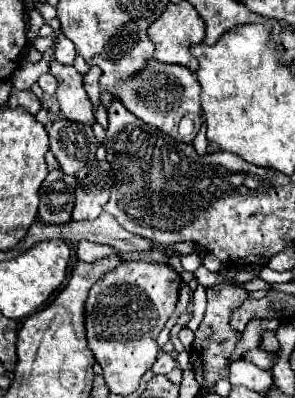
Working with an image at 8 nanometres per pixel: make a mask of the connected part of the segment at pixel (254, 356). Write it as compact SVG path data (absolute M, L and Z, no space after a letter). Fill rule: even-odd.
M260 348L246 350L246 352L242 354L242 358L248 360L248 362L252 362L252 364L256 364L256 366L260 366L260 368L264 368L264 370L268 370L268 368L272 366L272 354L268 354L268 352L260 350Z

